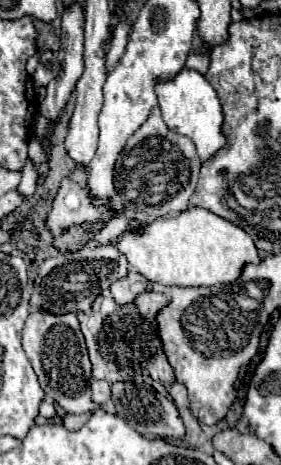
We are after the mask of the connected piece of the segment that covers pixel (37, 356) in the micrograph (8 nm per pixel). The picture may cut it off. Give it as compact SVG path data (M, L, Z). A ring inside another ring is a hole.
M41 308L33 310L23 328L23 350L31 360L35 374L39 376L41 388L67 414L83 414L99 408L99 404L91 400L91 390L89 390L91 362L75 314L69 312L69 314L53 316L51 312L41 312Z

